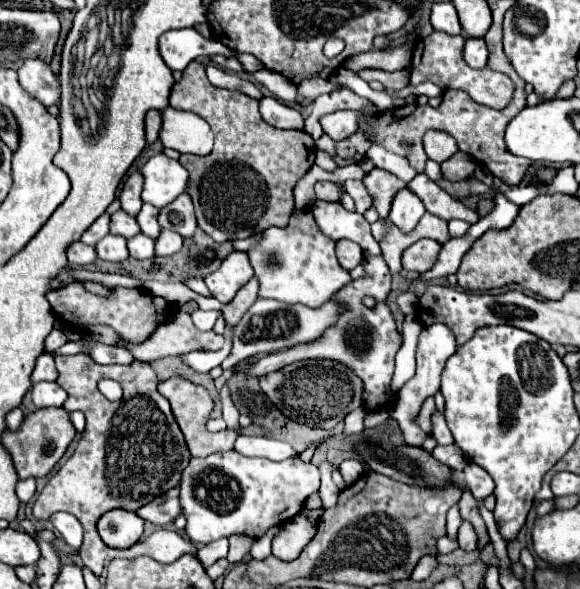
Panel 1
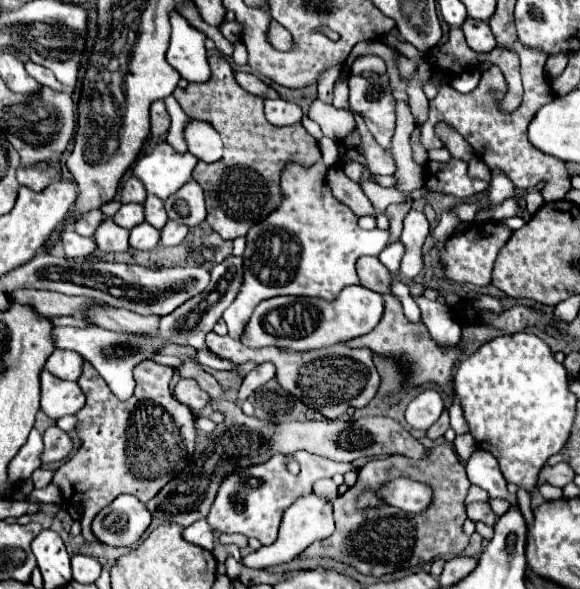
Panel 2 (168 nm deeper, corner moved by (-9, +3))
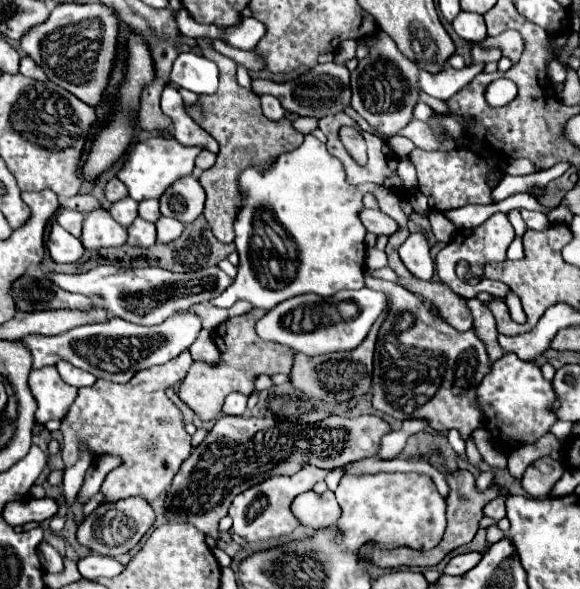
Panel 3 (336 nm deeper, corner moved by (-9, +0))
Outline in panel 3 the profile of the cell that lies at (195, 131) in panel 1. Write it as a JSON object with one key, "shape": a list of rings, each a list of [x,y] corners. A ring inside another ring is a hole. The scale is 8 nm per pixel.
{"shape":[[[203,149],[201,153],[199,153],[199,157],[197,157],[197,161],[195,161],[195,171],[193,171],[193,175],[197,177],[201,171],[205,171],[205,169],[209,169],[213,163],[215,163],[215,153],[213,151],[209,151],[209,149]]]}

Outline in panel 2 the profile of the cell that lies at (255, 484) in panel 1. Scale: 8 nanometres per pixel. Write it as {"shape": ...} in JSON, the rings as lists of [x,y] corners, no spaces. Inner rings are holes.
{"shape":[[[297,452],[295,458],[301,464],[301,472],[295,476],[287,472],[287,456],[277,454],[267,464],[257,464],[255,468],[245,468],[243,472],[235,472],[223,480],[219,488],[219,496],[215,498],[215,504],[211,506],[211,512],[207,516],[209,524],[215,532],[227,532],[227,534],[243,534],[247,538],[257,538],[263,546],[269,546],[275,542],[279,524],[283,518],[285,508],[299,496],[305,496],[311,492],[311,486],[319,478],[331,478],[333,474],[347,474],[347,472],[359,472],[361,466],[352,463],[333,462],[309,452]]]}

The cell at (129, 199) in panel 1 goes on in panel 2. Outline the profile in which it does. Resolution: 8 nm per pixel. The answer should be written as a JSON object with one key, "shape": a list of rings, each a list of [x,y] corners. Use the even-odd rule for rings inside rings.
{"shape":[[[135,176],[127,178],[123,184],[121,184],[121,202],[139,202],[143,204],[147,192],[143,188],[143,184],[139,184],[139,180],[135,180]]]}

